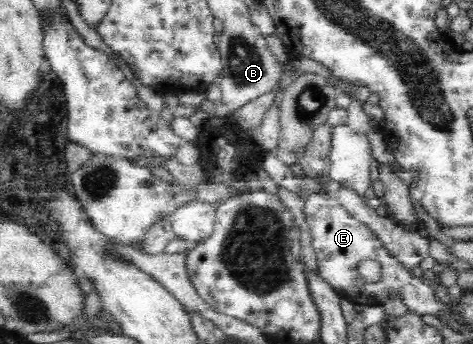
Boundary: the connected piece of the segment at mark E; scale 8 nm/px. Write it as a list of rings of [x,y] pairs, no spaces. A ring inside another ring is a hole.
[[[313,194],[305,199],[306,222],[311,229],[313,248],[317,259],[318,271],[321,276],[340,294],[341,298],[348,299],[358,305],[382,306],[387,300],[387,294],[393,290],[405,288],[405,302],[409,312],[441,317],[440,302],[427,290],[427,281],[411,275],[409,269],[398,260],[395,260],[375,237],[375,234],[359,222],[340,204],[337,197]],[[373,260],[381,267],[379,282],[367,282],[359,276],[359,262]]]

